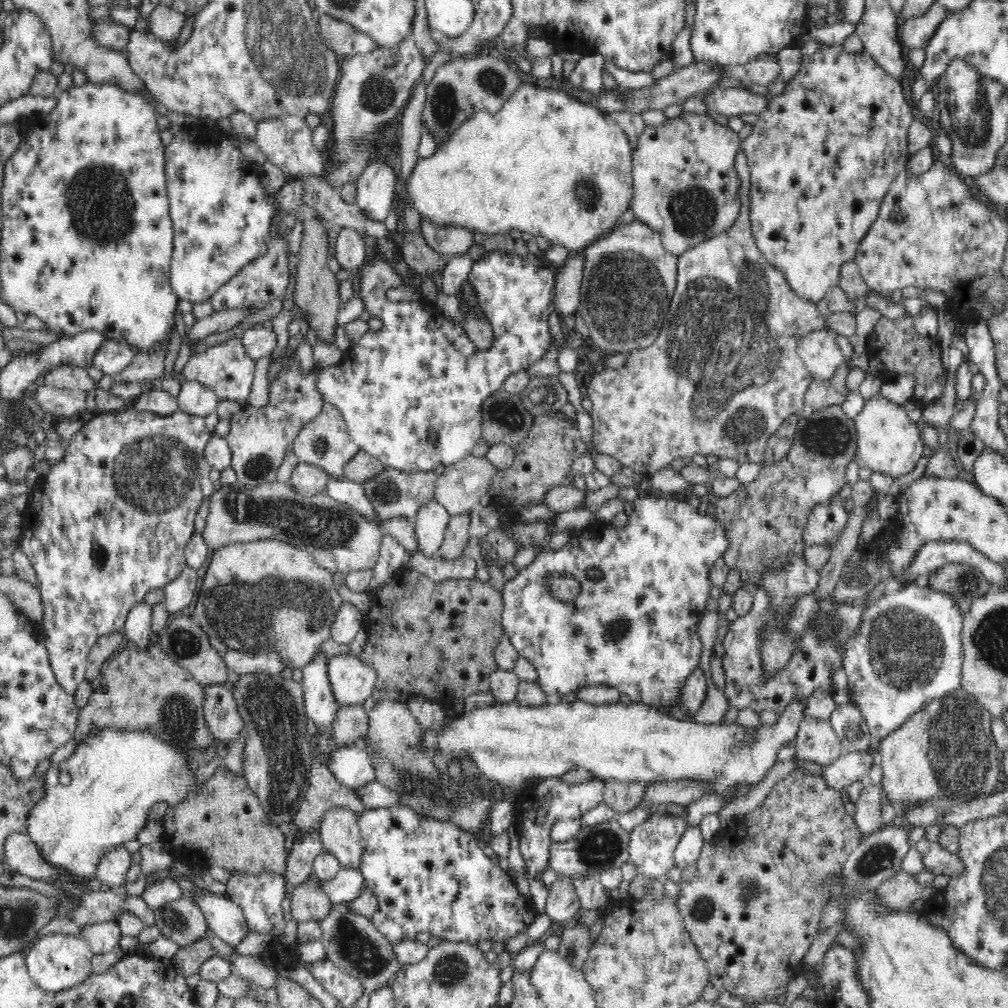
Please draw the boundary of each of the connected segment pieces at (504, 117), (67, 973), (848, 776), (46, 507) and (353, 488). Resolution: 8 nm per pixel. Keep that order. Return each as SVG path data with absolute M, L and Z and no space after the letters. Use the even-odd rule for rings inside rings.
M520 82L499 112L476 112L448 132L448 136L436 141L433 154L416 158L406 182L399 177L400 190L392 196L384 222L391 230L402 228L404 210L408 208L420 214L421 222L434 227L466 229L487 236L518 230L542 236L573 253L579 252L608 233L629 208L632 153L626 133L611 120L609 113L575 100L553 83ZM574 196L580 196L578 208L574 208Z
M52 934L36 941L24 958L29 976L40 989L60 992L84 983L92 975L91 961L94 956L91 947L80 935Z
M844 751L836 760L823 767L821 776L826 788L846 794L846 790L856 780L867 780L868 770L875 762L865 751Z
M123 407L117 411L102 412L100 415L86 420L82 424L82 432L78 428L72 434L72 438L65 440L63 456L56 463L52 463L50 472L41 477L41 480L33 488L28 508L22 513L24 520L19 543L30 564L34 567L39 580L38 590L41 593L42 601L44 601L44 625L49 636L44 643L49 652L50 662L57 681L68 692L74 693L80 682L85 679L87 656L97 638L110 632L123 630L124 620L126 620L126 614L130 608L135 603L144 600L149 589L163 588L164 584L174 580L180 574L180 570L187 565L184 550L194 534L194 520L198 509L204 502L204 498L210 497L216 490L213 484L216 474L203 457L203 451L218 420L217 413L196 416L180 409L168 415L160 415L145 408L135 407L132 409Z
M345 477L330 481L325 490L326 496L340 505L348 506L352 510L361 512L366 517L374 517L371 503L364 495L363 487L360 483L354 483Z

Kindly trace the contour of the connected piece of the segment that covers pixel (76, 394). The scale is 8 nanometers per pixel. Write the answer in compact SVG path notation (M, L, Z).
M42 385L34 387L33 393L35 400L48 417L71 417L84 412L87 393L85 389L59 389Z

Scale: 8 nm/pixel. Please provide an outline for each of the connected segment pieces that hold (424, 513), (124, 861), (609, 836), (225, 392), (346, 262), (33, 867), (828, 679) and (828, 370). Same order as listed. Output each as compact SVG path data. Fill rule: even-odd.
M433 500L418 509L414 520L419 550L428 555L437 554L451 514L440 502Z
M124 845L110 847L99 860L97 866L97 879L105 888L117 888L125 882L126 872L130 868L131 853Z
M614 819L591 826L580 826L576 834L566 840L551 840L546 850L544 868L554 870L564 878L590 878L608 868L621 868L628 860L628 832Z
M231 337L226 342L207 348L194 355L183 367L182 375L190 380L197 380L208 390L218 395L219 401L243 404L248 400L252 384L255 361L248 358L238 337Z
M342 226L334 241L336 242L335 257L338 263L343 268L354 270L357 273L359 266L364 264L368 240L353 228Z
M12 832L2 844L3 861L12 868L12 873L24 874L32 879L46 880L52 867L42 861L36 845L24 833Z
M816 584L810 593L795 595L778 605L772 595L758 585L752 596L752 609L732 622L723 639L725 693L731 704L738 709L748 707L758 713L770 710L774 714L782 714L792 703L804 702L816 690L830 692L835 683L835 672L843 670L849 642L858 637L863 626L863 616L868 610L866 595L840 606L834 600L834 591L820 598ZM772 635L780 635L790 641L790 656L782 668L766 670L762 651L767 638Z
M826 328L804 335L799 340L797 352L804 364L804 370L810 371L813 378L817 380L825 381L832 378L836 369L843 365L841 348L837 343L837 337Z

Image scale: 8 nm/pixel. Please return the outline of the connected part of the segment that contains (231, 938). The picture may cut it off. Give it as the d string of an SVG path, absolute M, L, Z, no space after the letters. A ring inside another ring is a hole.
M197 890L195 899L205 916L207 926L224 944L236 949L252 932L244 912L228 896Z

